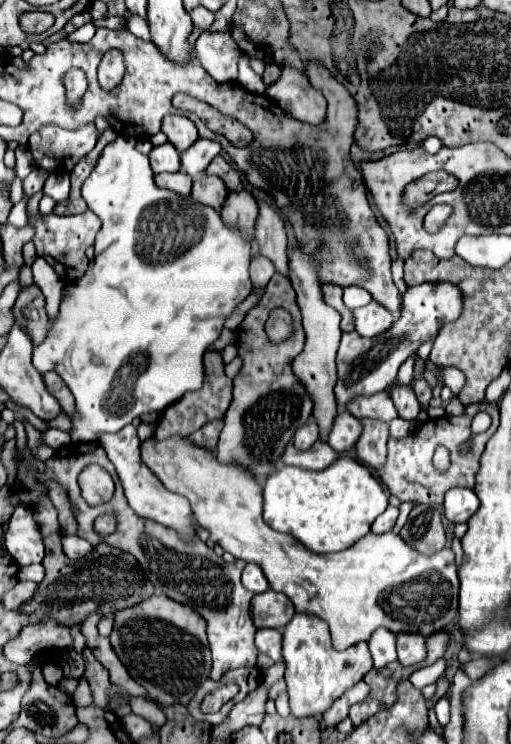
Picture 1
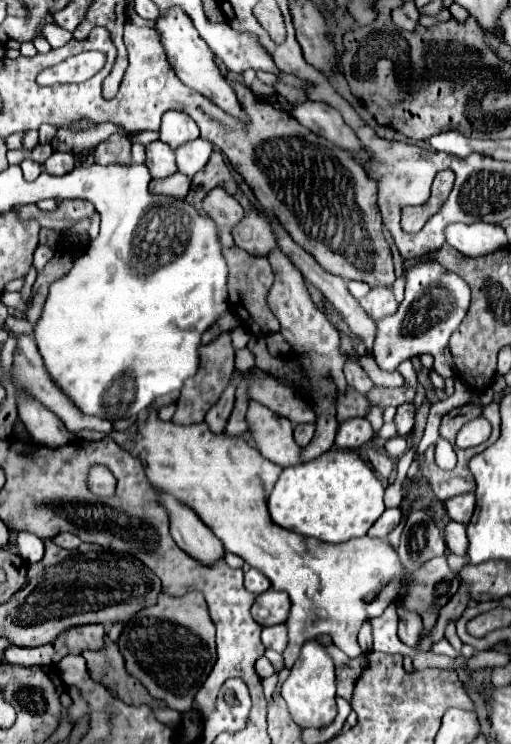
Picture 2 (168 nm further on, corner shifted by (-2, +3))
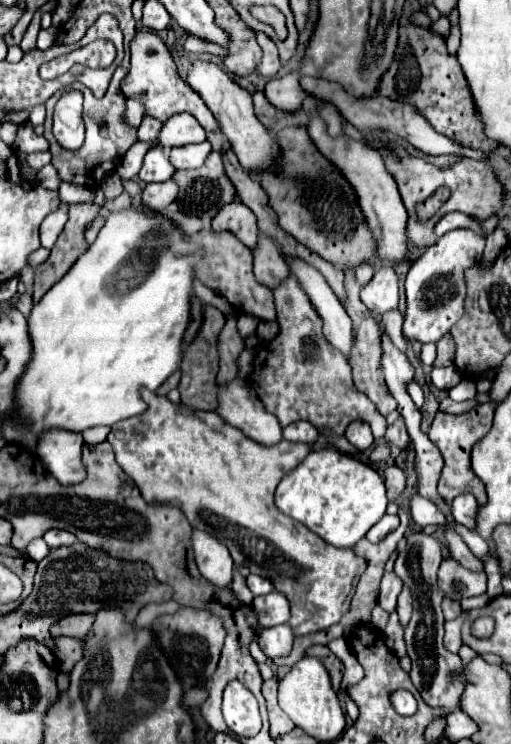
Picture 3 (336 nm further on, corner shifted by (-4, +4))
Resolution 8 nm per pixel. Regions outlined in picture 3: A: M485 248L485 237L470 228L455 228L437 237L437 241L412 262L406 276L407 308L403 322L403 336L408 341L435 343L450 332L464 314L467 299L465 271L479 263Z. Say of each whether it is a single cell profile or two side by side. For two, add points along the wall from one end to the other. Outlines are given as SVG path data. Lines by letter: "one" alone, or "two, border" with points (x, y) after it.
A: one

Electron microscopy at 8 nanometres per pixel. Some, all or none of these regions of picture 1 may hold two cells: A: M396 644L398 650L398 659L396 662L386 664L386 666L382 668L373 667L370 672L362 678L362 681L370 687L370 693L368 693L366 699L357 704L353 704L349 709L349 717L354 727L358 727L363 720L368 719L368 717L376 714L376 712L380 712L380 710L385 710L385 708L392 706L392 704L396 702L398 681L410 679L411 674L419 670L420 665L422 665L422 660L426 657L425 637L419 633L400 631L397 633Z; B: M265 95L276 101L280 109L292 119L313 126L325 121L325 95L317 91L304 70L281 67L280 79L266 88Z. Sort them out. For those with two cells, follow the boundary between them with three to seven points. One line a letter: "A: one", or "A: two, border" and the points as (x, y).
A: two, border (397, 660), (404, 666), (413, 663), (420, 664)
B: one

